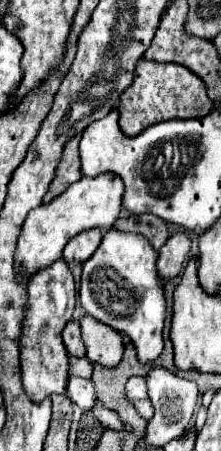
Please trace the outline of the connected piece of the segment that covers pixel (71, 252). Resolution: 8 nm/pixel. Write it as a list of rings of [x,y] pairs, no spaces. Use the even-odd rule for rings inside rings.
[[[86,230],[76,234],[64,248],[64,260],[68,264],[82,264],[90,258],[90,254],[96,252],[96,248],[102,242],[102,230]]]

